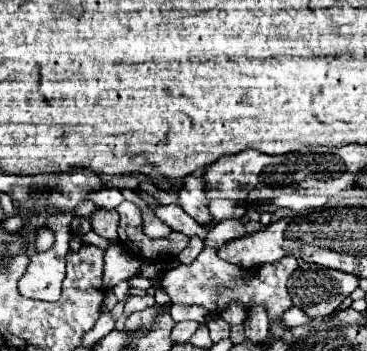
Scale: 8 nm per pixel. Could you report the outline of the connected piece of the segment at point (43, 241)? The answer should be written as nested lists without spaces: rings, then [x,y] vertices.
[[[43,227],[36,231],[35,247],[36,250],[46,251],[52,247],[54,243],[54,234],[47,228]]]

